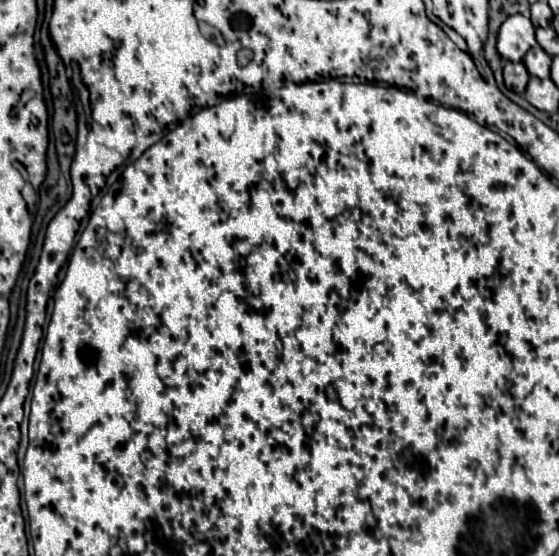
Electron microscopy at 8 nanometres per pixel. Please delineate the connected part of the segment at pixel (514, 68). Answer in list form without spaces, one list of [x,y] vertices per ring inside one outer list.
[[[505,63],[503,79],[511,91],[515,91],[517,95],[523,95],[527,81],[529,81],[529,73],[527,73],[523,63]]]

